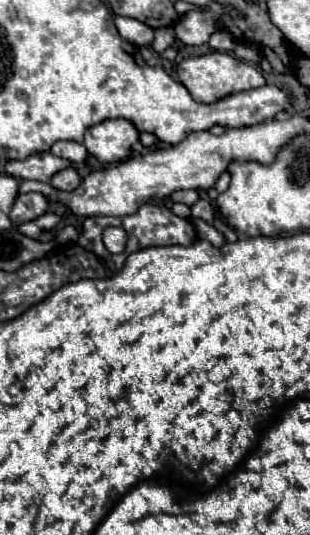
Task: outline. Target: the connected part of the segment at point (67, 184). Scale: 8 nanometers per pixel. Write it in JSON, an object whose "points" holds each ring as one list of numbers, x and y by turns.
{"points":[[72,166,58,172,58,174,54,174,52,180,50,180,52,188,64,190,64,192,72,192,74,188,78,188,78,184,80,184,80,178,78,178,78,174,76,174,76,170]]}

